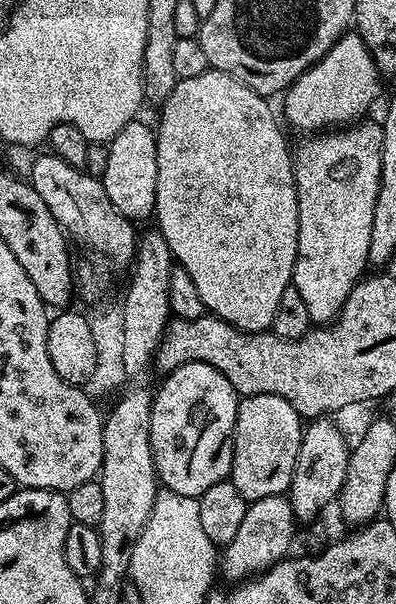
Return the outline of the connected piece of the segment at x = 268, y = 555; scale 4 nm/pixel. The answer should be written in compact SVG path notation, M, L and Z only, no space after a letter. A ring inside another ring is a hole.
M268 495L264 499L249 502L244 520L236 530L232 543L228 543L221 550L221 576L223 573L230 580L227 582L237 583L272 568L277 561L283 560L291 552L290 544L294 541L294 528L296 522L289 496Z

